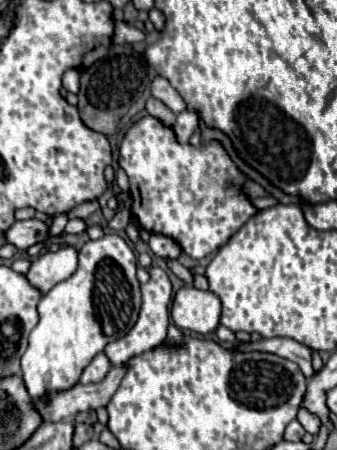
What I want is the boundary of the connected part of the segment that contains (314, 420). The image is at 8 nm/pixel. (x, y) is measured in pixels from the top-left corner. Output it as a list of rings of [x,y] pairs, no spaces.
[[[302,408],[300,412],[298,412],[298,422],[304,426],[304,430],[306,432],[310,432],[310,434],[318,434],[318,430],[320,430],[320,418],[316,416],[316,414],[312,414],[310,410],[306,410],[306,408]]]

